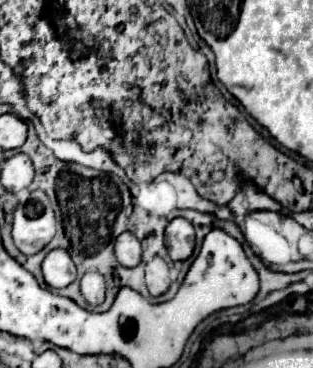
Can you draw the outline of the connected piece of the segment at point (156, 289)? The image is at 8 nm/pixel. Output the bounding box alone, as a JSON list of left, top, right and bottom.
[145,256,169,296]

